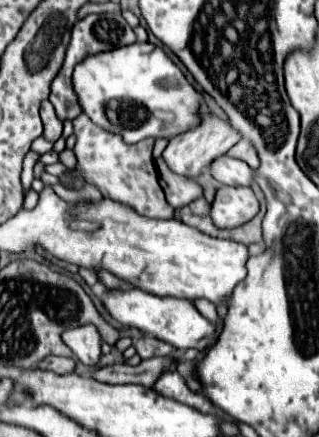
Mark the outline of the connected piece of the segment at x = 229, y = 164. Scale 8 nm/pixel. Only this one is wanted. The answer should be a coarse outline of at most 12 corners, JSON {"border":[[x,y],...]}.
{"border":[[230,155],[214,159],[210,173],[222,185],[254,183],[252,169]]}

